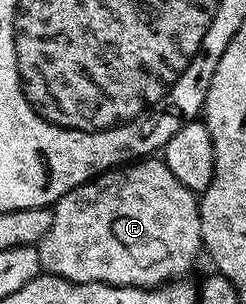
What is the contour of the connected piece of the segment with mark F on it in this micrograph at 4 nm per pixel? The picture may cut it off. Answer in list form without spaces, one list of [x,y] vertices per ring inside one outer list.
[[[142,158],[124,166],[111,168],[108,172],[102,172],[100,176],[95,176],[75,190],[63,194],[63,198],[59,198],[56,204],[52,205],[52,209],[51,230],[47,230],[47,234],[41,239],[41,243],[36,245],[39,262],[48,275],[62,276],[76,284],[99,282],[100,284],[118,284],[123,288],[152,288],[172,279],[184,277],[188,273],[185,271],[192,266],[197,251],[200,253],[203,248],[198,193],[191,191],[187,186],[183,186],[183,182],[179,182],[179,178],[175,178],[175,174],[171,174],[171,170],[161,158]]]

